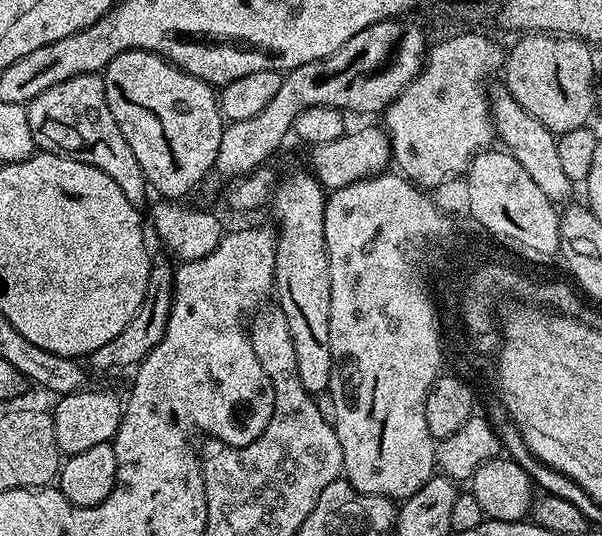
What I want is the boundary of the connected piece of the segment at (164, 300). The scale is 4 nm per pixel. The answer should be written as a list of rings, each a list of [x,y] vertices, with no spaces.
[[[158,258],[152,260],[150,278],[146,282],[146,294],[142,298],[142,306],[138,306],[138,314],[134,314],[134,318],[130,318],[130,322],[126,322],[125,328],[116,337],[110,338],[110,342],[106,342],[106,346],[98,346],[98,350],[92,352],[90,363],[98,371],[112,372],[115,368],[135,369],[137,364],[144,361],[146,354],[150,354],[150,350],[154,350],[154,346],[158,346],[158,342],[162,342],[162,338],[166,334],[166,324],[170,318],[174,278],[176,277],[173,261],[168,260],[158,260]]]

